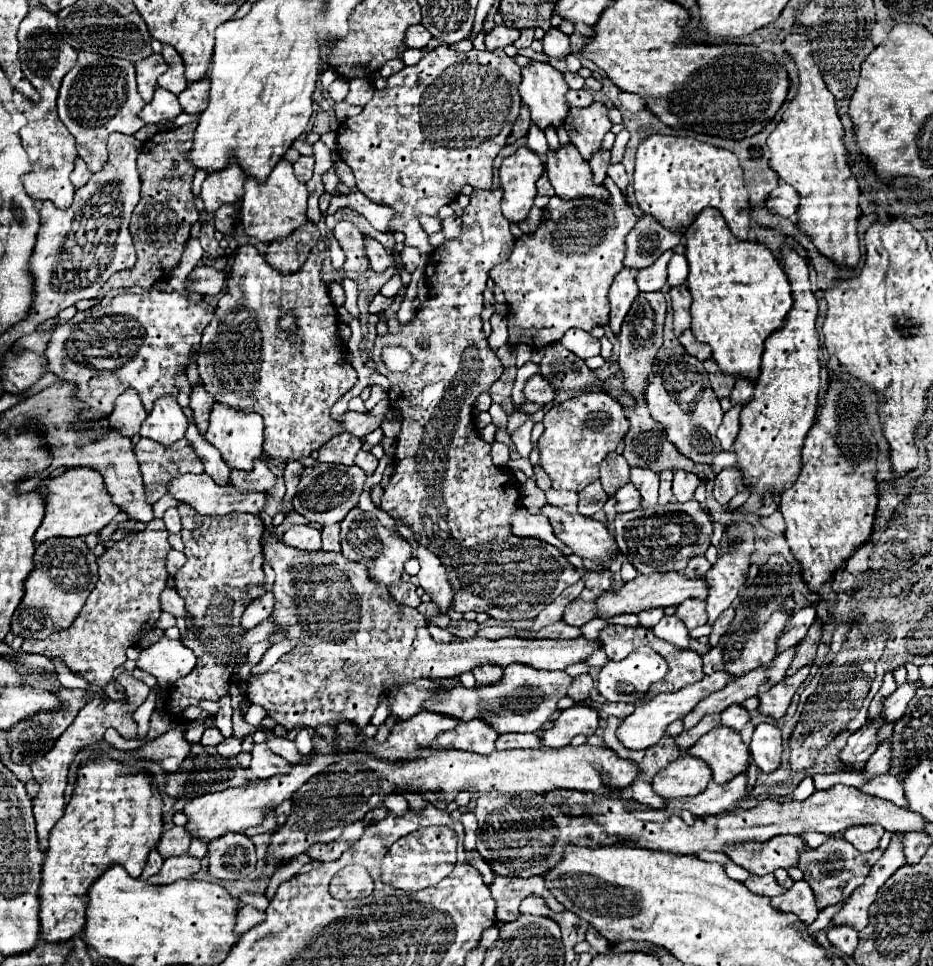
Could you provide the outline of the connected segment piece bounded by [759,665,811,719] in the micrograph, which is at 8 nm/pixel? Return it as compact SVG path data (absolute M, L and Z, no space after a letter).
M811 665L801 667L795 675L781 679L775 687L771 687L771 689L765 691L763 695L759 695L759 699L761 699L759 711L765 713L765 715L771 715L771 717L775 717L775 719L781 719L781 717L785 715L785 711L787 711L793 695L795 695L795 691L797 691L799 685L807 679L809 669L811 669Z

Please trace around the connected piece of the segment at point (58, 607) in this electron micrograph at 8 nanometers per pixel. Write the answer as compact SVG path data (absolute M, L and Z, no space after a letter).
M47 539L35 549L35 567L25 579L25 595L11 619L11 631L23 639L45 639L53 631L67 629L81 607L85 605L89 593L97 583L97 563L91 549L83 539Z

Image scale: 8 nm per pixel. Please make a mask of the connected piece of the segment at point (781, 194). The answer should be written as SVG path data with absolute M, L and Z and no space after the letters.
M779 183L767 197L767 207L773 213L779 213L781 217L791 217L797 213L799 207L799 193L787 185L787 183Z

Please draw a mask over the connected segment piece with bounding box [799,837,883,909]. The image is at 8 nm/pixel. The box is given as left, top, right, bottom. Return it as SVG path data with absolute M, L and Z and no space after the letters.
M831 837L825 845L821 845L819 849L809 849L801 855L799 859L799 869L805 873L805 881L811 885L811 889L815 891L819 909L839 903L843 899L847 899L867 877L869 867L873 867L877 863L877 859L881 857L881 849L869 851L869 853L859 853L855 847L851 847L851 843L847 843L845 839L839 837Z

